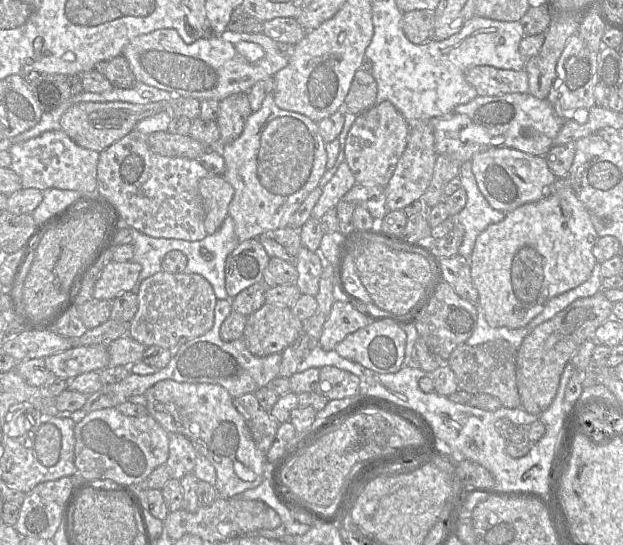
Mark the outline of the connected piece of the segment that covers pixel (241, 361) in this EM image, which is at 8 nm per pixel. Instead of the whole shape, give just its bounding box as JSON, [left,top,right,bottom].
[101,299,281,400]

